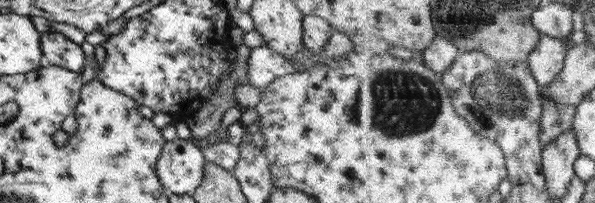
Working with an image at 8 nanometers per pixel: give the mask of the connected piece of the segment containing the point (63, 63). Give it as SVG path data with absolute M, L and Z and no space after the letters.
M45 32L39 35L43 63L68 71L83 70L84 54L80 45L72 43L62 33Z

